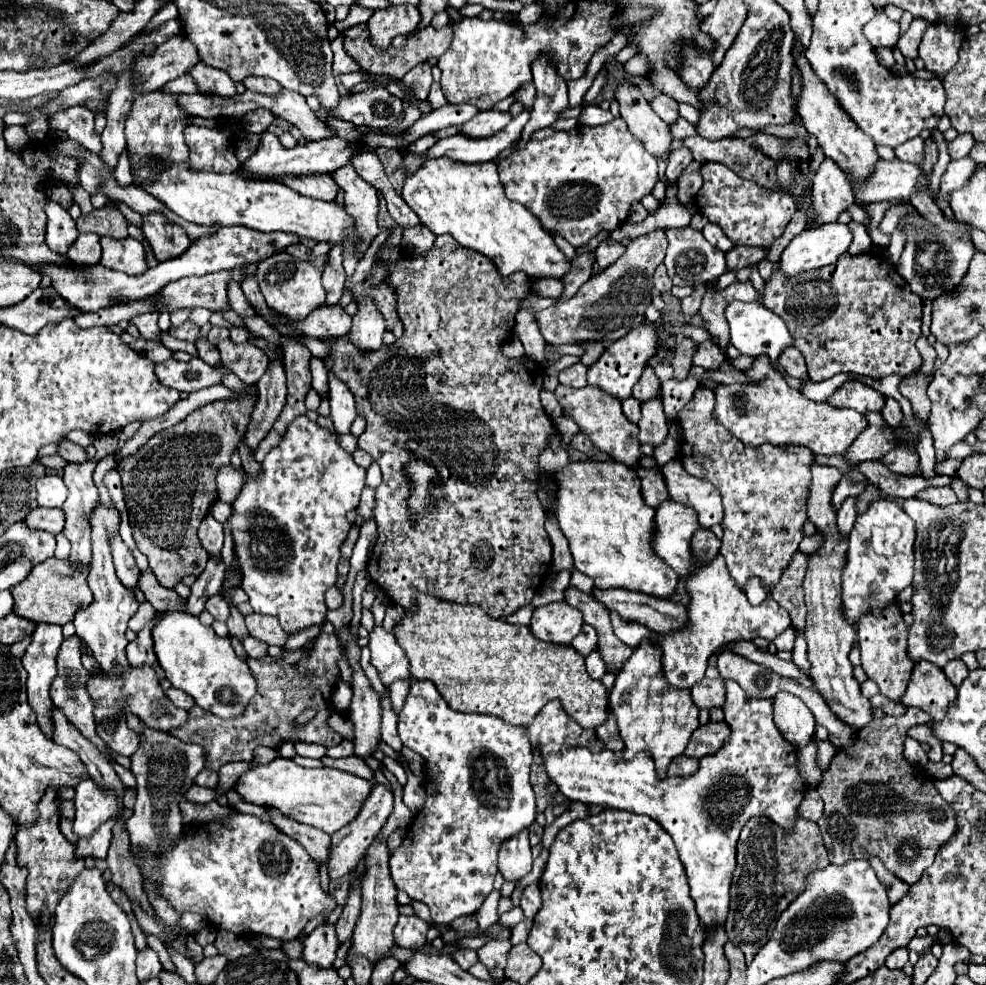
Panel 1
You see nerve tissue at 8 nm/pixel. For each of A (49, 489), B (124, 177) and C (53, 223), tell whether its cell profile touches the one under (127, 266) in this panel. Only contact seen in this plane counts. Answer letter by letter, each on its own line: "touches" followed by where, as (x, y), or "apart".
A: apart
B: apart
C: apart

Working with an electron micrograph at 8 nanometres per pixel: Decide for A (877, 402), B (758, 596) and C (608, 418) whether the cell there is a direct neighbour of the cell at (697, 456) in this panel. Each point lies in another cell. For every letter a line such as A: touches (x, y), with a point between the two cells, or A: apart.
A: apart
B: touches (759, 581)
C: apart

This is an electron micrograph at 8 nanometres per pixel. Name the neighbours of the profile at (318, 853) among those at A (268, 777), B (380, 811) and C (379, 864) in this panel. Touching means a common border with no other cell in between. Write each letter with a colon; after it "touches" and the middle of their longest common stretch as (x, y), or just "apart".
A: touches (300, 822)
B: touches (328, 849)
C: apart

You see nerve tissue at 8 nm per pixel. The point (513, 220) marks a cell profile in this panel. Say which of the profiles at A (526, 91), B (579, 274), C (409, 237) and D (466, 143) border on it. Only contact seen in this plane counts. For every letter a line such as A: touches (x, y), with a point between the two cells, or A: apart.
A: apart
B: touches (569, 269)
C: touches (429, 229)
D: touches (460, 160)

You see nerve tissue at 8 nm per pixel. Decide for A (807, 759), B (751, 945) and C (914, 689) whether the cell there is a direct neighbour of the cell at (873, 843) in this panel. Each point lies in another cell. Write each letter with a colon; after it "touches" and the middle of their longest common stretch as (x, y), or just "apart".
A: touches (820, 779)
B: touches (823, 842)
C: touches (923, 710)

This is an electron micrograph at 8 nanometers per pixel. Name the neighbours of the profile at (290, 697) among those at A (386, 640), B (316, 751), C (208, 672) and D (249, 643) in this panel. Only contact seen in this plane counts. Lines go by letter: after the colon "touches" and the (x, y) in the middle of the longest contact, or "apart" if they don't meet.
A: apart
B: touches (311, 743)
C: touches (248, 703)
D: touches (257, 658)

